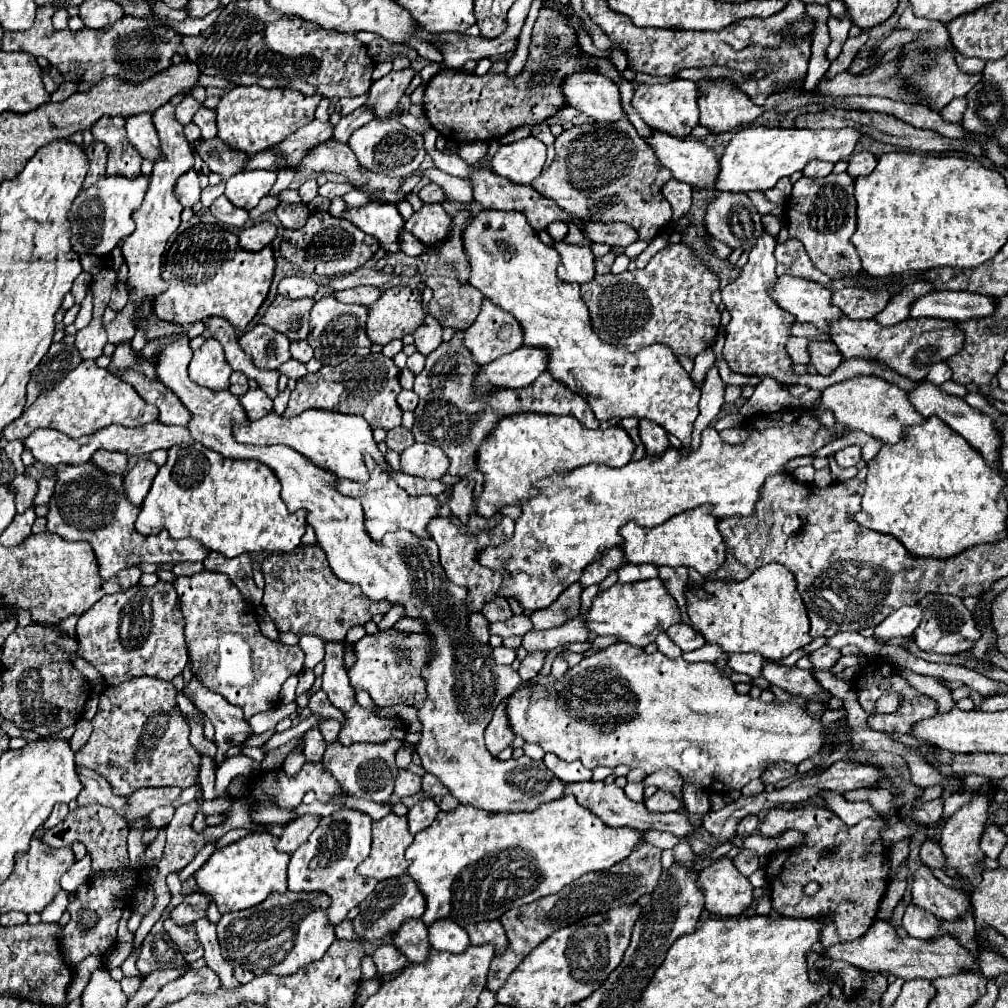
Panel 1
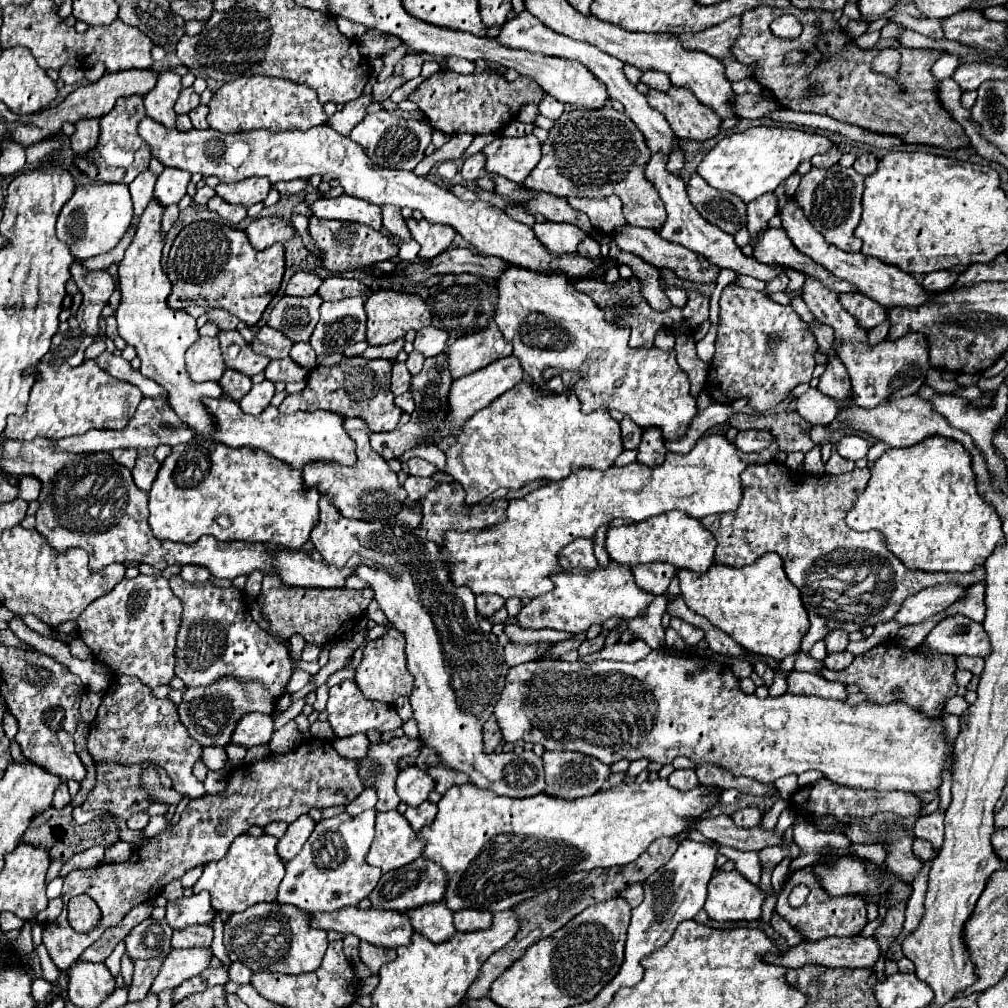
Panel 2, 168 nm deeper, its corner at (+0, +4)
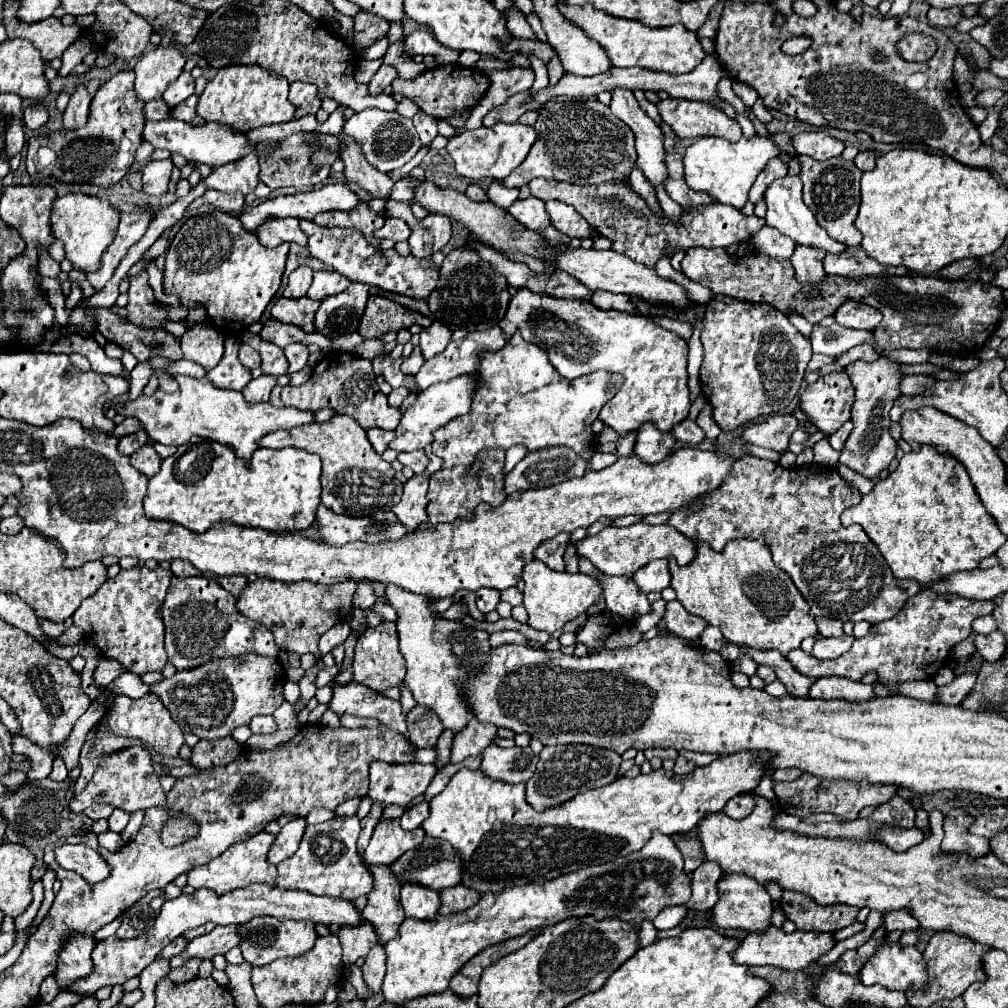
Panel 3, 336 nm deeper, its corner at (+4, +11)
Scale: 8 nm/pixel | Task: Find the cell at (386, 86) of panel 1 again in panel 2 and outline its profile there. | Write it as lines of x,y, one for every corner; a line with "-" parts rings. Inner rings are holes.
407,53
397,65
395,65
395,75
399,75
399,77
403,77
405,81
409,81
409,79
413,79
413,77
417,77
419,73
421,73
421,63
423,63
423,59
417,55
417,53

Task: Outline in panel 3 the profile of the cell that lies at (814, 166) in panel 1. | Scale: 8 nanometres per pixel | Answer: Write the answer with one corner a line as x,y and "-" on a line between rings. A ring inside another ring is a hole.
823,130
801,132
791,138
799,156
811,156
813,160
829,160
833,156
841,156
845,144

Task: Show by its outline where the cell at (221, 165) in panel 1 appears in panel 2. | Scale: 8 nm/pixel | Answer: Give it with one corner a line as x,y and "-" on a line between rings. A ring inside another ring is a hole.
143,117
139,121
139,135
141,139
151,147
151,155
155,159
159,159
165,167
177,167
189,173
201,173
203,177
215,175
225,183
233,183
233,181
241,181
253,175
265,175
269,177
271,183
279,183
279,181
291,181
291,179
309,179
313,175
329,175
331,179
337,179
347,195
365,199
371,205
397,205
397,207
411,207
411,209
419,209
423,213
423,217
431,223
443,223
443,225
451,225
467,243
471,243
481,255
493,255
505,261
513,261
521,267
527,269
537,269
537,271
565,271
569,273
571,279
575,277
589,277
593,269
597,269
603,259
599,261
591,261
583,255
577,253
577,257
553,257
547,253
547,249
543,249
543,245
537,241
533,229
529,229
527,225
521,225
517,221
513,221
503,209
487,203
487,201
473,201
473,203
465,203
461,199
457,199
453,193
449,193
445,187
435,185
433,181
425,179
425,177
417,177
415,173
405,173
399,169
385,169
379,167
375,163
371,163
371,159
365,155
363,147
357,145
355,141
351,141
349,137
341,135
341,133
333,133
333,129
329,129
327,125
319,125
307,131
285,131
285,133
265,133
265,131
253,131
253,133
217,133
215,129
191,129
191,131
177,131
177,129
165,129
161,123
153,121
151,117

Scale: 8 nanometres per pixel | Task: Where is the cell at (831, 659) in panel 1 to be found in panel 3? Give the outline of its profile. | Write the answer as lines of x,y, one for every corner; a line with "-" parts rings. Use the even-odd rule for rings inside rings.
817,618
821,636
841,636
843,634
843,622
837,618

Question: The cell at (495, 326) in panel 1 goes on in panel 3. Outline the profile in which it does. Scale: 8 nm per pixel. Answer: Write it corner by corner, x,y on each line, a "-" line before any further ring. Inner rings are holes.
491,326
483,332
471,332
467,338
449,342
449,346
429,358
415,376
417,390
425,390
435,382
449,382
457,376
471,374
479,364
481,352
497,352
505,346
505,334
499,326

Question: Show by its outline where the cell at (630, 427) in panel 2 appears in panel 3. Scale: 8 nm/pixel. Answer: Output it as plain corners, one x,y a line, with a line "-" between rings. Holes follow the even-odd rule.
637,434
619,436
617,448
615,450
607,450
607,452
613,452
615,456
631,456
633,454
633,446
635,446
635,440
637,440

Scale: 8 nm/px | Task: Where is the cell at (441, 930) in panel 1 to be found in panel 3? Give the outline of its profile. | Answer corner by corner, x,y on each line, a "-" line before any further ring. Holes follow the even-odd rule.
417,882
401,884
401,906
407,916
429,920
437,916
439,910
439,892
429,890
427,886
419,886

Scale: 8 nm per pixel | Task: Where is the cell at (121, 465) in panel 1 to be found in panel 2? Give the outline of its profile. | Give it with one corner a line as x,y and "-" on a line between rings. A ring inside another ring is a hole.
113,449
111,455
113,455
113,459
115,459
119,465
129,467
129,469
135,465
135,459
137,459
137,451
135,451
135,449

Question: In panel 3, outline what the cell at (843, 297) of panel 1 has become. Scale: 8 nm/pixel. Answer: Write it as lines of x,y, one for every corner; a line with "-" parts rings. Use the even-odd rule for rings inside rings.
847,300
835,312
835,320
837,320
837,324
841,324
845,328
873,332
881,322
881,312
877,308
873,308
873,306
865,306
865,304

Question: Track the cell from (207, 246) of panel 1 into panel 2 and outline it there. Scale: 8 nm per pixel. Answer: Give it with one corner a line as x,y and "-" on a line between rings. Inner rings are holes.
193,221
181,229
169,251
167,277
173,283
173,291
167,305
171,309
187,309
191,305
223,307
251,327
259,321
261,313
279,291
283,265
281,243
255,251
241,229
215,221

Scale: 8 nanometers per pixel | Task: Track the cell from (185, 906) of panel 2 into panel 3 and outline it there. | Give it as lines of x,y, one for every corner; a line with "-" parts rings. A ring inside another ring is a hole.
253,884
241,890
233,890
229,894
213,894
213,890
201,888
189,896
181,894
179,898
167,900
163,904
161,914
155,920
155,926
141,934
137,940
121,940
117,936
111,936
107,940
97,942
91,960
93,960
93,972
85,978
79,978
77,982
69,984
67,990
77,992
81,996
91,996
103,986
117,986
125,980
139,976
155,958
157,954
173,942
177,936
181,936
185,930
197,928
205,922
213,924
243,924
257,916
275,916
275,918
291,918
291,920
311,920
311,922
323,922
323,924
357,924
361,920
361,912
353,908
351,902
339,900
339,898
325,898
325,896
313,896
309,892
301,890
285,890
269,884

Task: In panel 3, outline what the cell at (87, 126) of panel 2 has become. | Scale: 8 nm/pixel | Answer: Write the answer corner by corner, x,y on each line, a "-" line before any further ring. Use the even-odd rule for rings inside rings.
79,84
75,88
75,92
71,94
71,100
63,112
63,128
77,128
83,126
89,118
89,104
91,104
91,96
87,92
87,88
83,84

